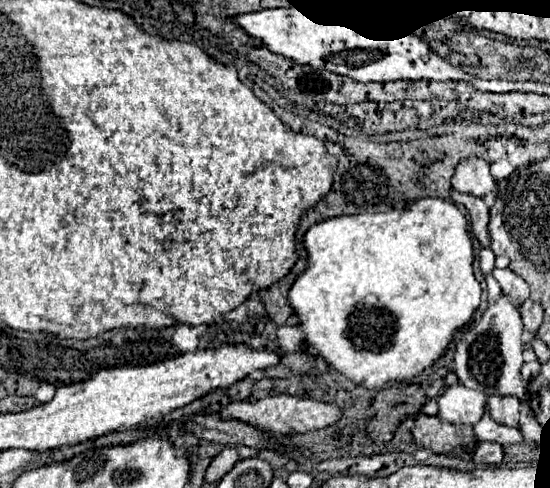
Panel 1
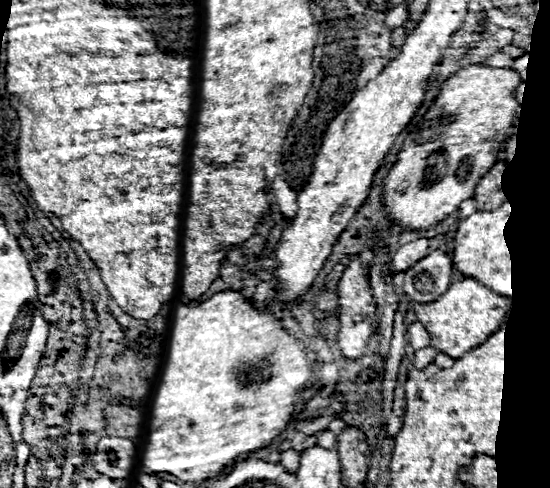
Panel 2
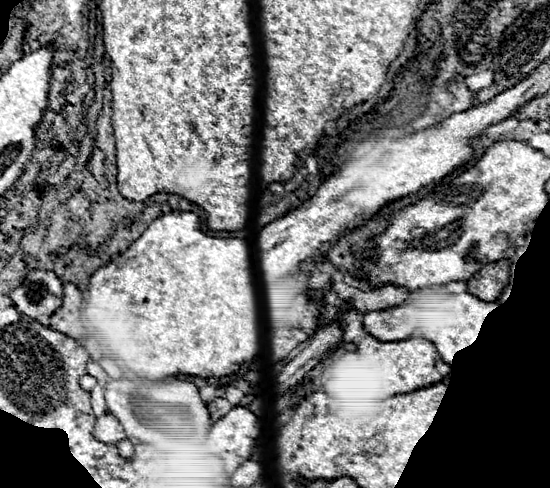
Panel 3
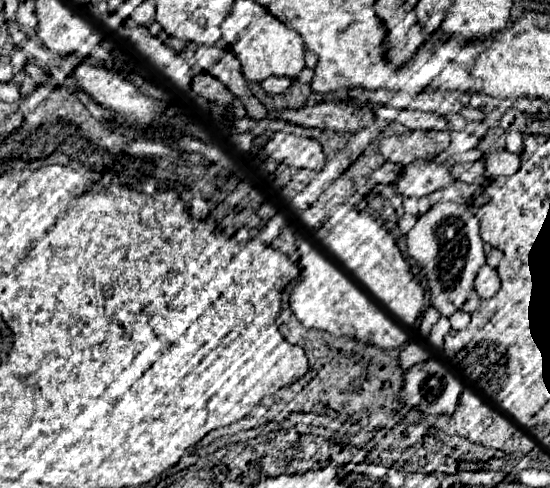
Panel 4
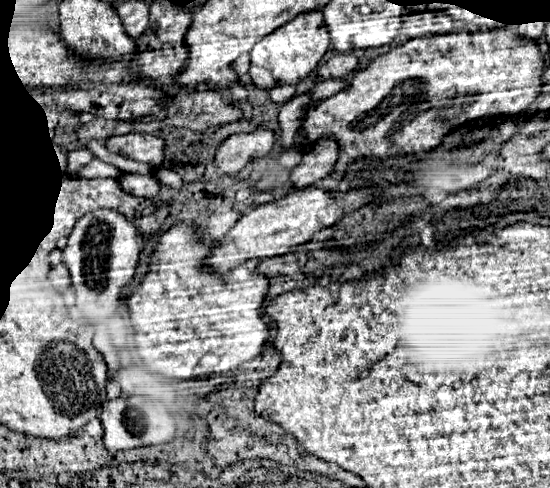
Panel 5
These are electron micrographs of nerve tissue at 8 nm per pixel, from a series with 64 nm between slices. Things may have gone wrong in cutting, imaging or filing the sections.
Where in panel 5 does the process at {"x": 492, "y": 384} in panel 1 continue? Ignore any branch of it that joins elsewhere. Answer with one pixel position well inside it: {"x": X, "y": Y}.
{"x": 101, "y": 255}

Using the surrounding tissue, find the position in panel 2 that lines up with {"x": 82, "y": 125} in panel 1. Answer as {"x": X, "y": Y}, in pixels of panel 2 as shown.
{"x": 148, "y": 70}

